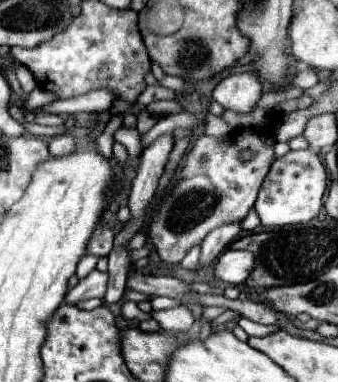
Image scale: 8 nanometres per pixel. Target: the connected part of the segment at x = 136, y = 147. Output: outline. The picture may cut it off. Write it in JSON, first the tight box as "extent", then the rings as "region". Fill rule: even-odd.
{"extent":[114,127,141,162],"region":[[[121,127],[114,134],[114,139],[121,142],[127,149],[131,162],[135,162],[138,155],[141,153],[141,135],[137,129]]]}

